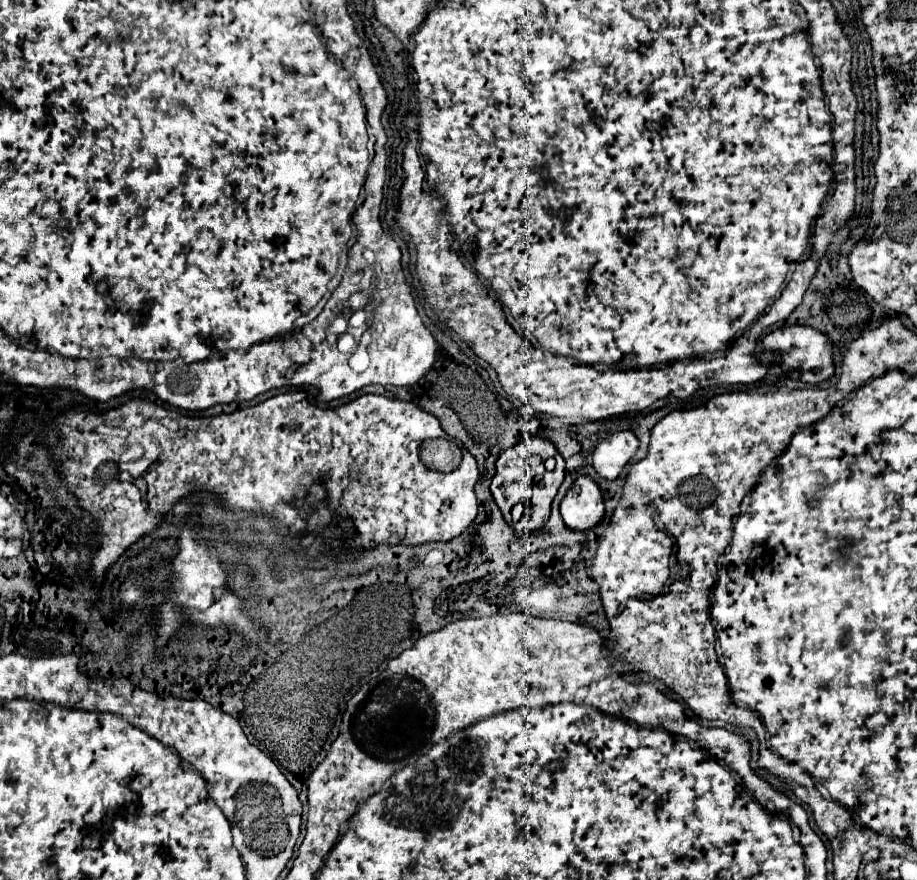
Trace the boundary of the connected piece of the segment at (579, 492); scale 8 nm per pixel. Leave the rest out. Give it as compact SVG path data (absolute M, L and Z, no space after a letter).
M580 475L560 503L560 513L570 529L590 529L604 517L604 499L590 475Z

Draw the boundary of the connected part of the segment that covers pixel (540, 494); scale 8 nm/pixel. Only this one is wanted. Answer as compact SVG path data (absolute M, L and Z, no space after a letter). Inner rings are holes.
M528 435L524 439L520 439L514 447L506 449L500 453L498 461L496 461L496 475L492 479L490 491L492 497L496 501L496 505L500 507L504 519L514 527L514 531L522 537L522 541L528 541L528 535L540 527L544 527L548 515L550 515L550 505L554 495L558 493L558 487L564 481L564 459L558 453L558 449L554 447L554 443L546 441L540 435ZM554 457L556 459L556 467L554 471L546 471L544 469L544 461ZM516 505L522 505L522 515L518 521L514 521L512 517L512 509Z

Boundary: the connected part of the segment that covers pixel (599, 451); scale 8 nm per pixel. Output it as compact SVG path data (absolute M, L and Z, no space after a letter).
M618 431L604 441L600 441L594 449L594 469L604 479L616 479L624 465L638 451L640 441L632 431Z

